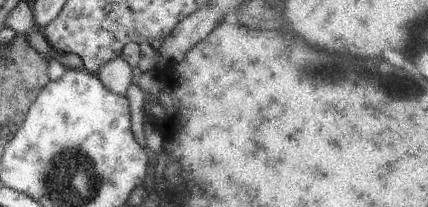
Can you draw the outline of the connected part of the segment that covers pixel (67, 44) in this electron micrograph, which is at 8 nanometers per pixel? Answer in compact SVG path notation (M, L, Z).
M55 16L40 32L59 53L77 54L82 60L82 68L87 72L96 74L103 66L103 16Z

